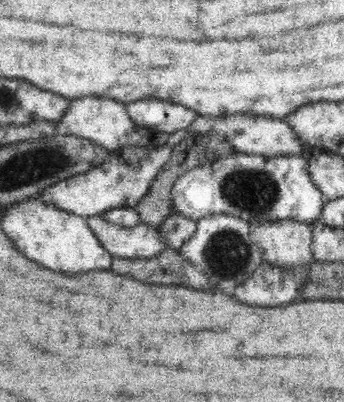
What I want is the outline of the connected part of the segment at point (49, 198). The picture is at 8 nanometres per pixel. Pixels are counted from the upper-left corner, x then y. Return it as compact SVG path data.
M153 144L150 147L126 146L111 152L102 165L87 173L57 182L49 189L41 191L35 198L44 204L53 204L65 212L83 217L100 216L112 209L135 209L138 203L149 193L160 169L168 163L173 152L172 147Z

